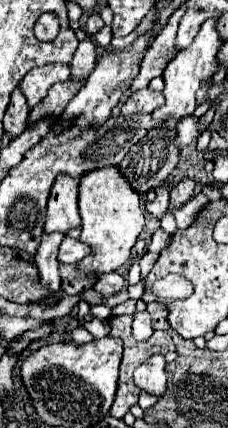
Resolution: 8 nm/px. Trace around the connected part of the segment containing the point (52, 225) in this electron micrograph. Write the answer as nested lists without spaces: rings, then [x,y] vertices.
[[[58,175],[46,211],[44,233],[62,233],[66,235],[70,229],[80,227],[78,215],[78,179]]]

